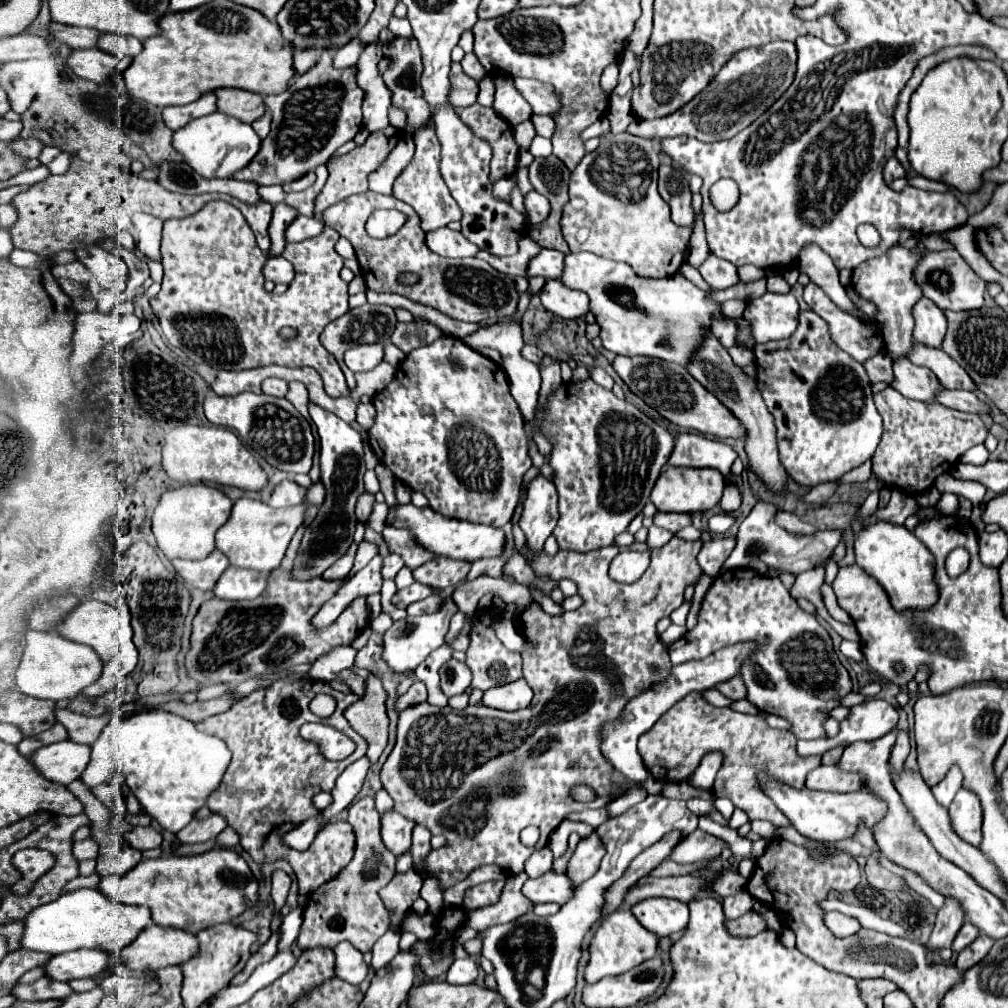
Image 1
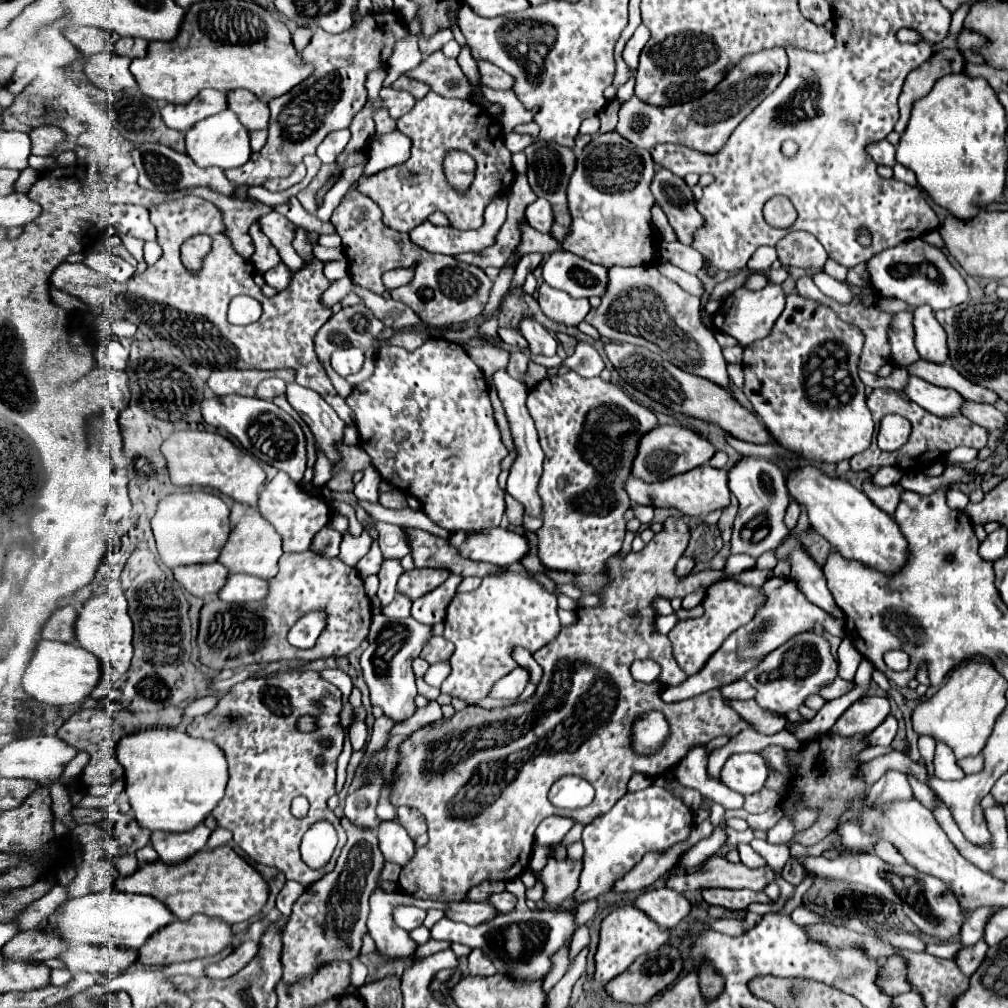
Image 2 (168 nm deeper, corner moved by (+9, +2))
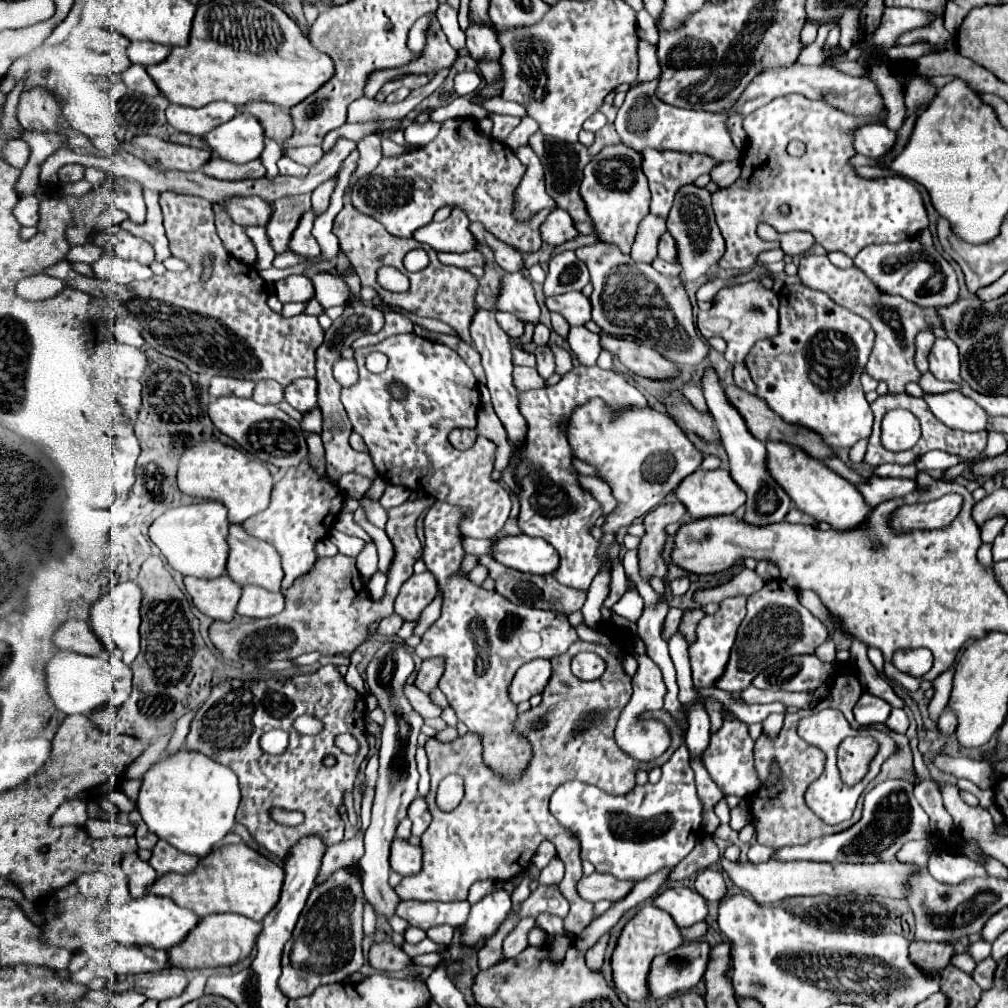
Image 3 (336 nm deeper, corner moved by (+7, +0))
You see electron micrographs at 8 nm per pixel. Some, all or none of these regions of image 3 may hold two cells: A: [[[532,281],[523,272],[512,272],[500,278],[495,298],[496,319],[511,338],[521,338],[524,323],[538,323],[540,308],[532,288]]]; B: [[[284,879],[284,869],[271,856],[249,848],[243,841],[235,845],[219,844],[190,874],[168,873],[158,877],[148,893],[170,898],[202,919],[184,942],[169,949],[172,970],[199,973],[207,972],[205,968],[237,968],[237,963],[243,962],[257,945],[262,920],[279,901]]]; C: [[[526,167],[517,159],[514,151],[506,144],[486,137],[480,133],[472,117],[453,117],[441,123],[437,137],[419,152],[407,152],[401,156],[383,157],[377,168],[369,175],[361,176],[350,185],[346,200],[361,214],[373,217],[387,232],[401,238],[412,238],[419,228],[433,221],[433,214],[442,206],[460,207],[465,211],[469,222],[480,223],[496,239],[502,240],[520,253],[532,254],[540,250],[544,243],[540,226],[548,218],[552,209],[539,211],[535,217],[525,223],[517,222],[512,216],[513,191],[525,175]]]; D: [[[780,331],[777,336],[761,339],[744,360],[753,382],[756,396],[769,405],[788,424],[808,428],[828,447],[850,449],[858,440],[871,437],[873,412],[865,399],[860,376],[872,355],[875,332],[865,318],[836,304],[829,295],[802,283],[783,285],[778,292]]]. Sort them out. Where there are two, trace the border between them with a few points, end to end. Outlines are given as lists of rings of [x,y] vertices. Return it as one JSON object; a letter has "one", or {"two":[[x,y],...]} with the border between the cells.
{"A":{"two":[[496,311],[510,311],[523,323]]},"B":{"two":[[202,919],[211,913],[232,912],[261,922]]},"C":"one","D":"one"}

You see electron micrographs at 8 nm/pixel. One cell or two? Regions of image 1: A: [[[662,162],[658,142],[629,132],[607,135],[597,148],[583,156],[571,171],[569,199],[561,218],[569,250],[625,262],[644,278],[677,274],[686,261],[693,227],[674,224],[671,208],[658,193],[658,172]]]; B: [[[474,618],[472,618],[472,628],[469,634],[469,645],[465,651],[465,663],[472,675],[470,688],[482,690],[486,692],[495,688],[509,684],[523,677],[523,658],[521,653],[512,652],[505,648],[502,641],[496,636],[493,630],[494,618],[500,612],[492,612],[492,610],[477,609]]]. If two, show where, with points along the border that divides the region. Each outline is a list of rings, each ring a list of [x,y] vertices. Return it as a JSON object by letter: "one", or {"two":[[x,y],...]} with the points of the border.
{"A":"one","B":"one"}

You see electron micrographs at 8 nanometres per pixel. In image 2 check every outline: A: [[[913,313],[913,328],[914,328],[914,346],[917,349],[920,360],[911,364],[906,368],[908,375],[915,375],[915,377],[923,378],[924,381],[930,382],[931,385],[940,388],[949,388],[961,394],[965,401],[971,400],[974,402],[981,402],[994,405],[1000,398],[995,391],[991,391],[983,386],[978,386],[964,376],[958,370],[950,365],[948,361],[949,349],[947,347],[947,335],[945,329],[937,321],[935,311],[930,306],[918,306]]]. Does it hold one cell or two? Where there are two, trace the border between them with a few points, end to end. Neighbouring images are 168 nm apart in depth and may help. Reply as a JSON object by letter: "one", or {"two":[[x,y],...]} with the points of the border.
{"A":{"two":[[920,358],[923,357],[939,364],[948,362]]}}

